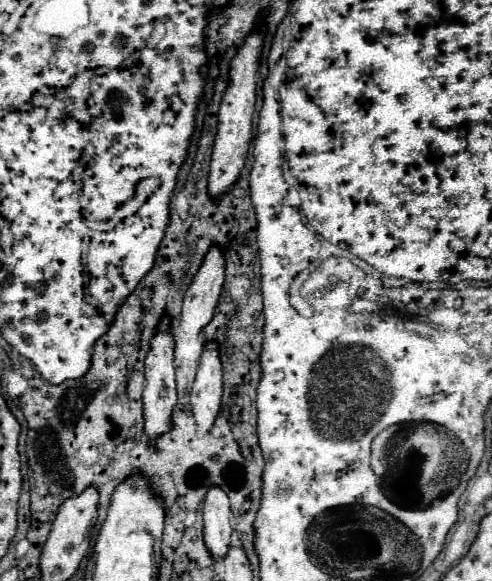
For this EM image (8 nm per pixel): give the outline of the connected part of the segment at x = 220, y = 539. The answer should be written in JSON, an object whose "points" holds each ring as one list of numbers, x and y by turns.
{"points":[[210,487,204,501,204,543,214,561,226,557,230,549,230,501,220,487]]}

